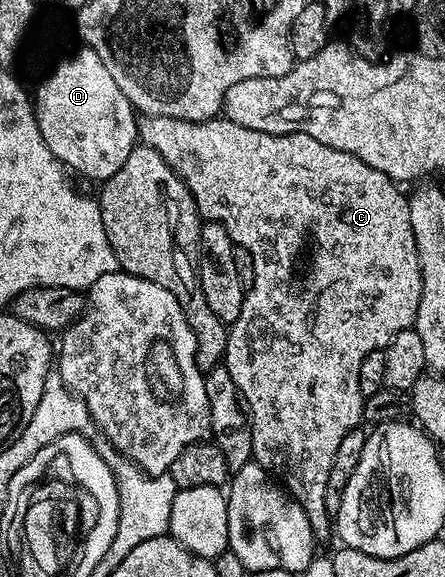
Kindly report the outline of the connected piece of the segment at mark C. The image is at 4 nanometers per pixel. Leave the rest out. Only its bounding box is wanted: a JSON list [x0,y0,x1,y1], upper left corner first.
[138,115,422,541]

